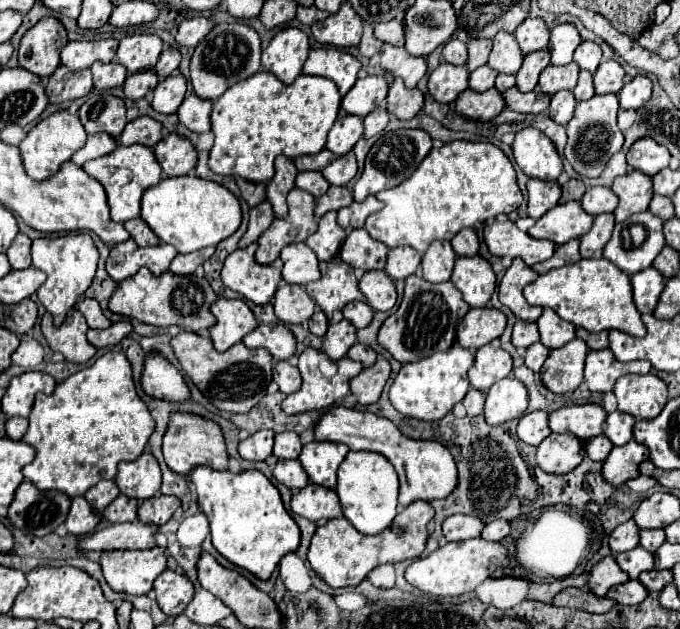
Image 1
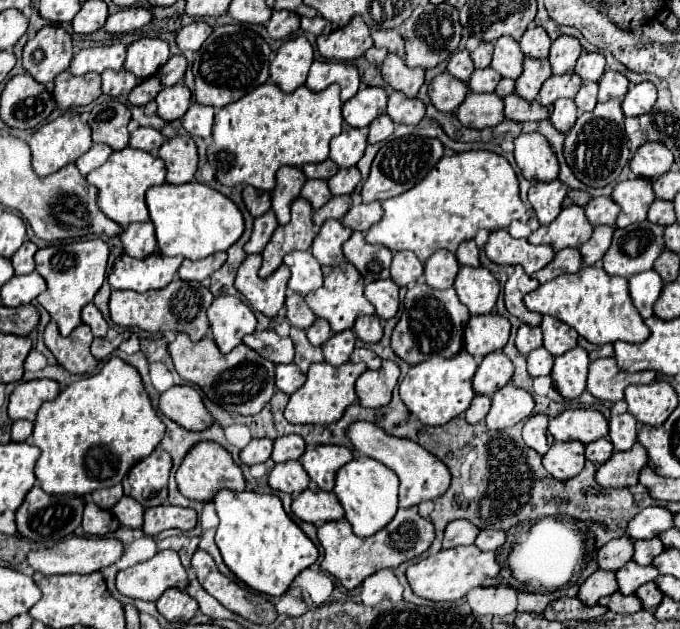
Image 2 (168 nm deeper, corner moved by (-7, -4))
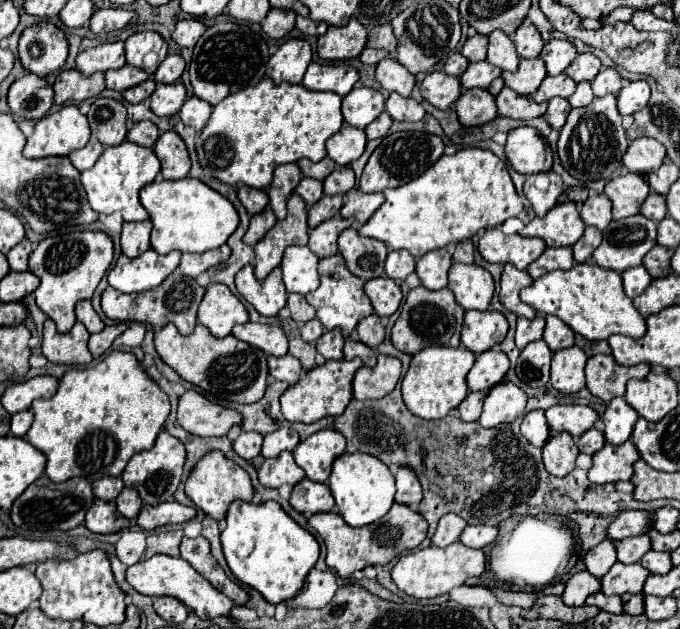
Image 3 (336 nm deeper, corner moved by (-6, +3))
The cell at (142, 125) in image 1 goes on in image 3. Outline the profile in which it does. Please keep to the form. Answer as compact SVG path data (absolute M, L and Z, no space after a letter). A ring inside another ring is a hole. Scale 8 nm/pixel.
M137 122L131 130L129 130L129 134L127 134L127 140L129 142L137 142L139 146L147 146L147 148L151 148L155 142L157 142L157 138L159 138L159 130L157 130L157 126L153 126L151 122Z

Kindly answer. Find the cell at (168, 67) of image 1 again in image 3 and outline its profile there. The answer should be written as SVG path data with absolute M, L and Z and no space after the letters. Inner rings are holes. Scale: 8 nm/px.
M169 54L155 70L153 78L157 84L173 84L181 78L183 70L185 70L185 60L181 58L181 54Z

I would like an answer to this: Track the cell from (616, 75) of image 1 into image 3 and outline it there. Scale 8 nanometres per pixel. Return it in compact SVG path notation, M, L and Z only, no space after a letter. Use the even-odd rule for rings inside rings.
M603 68L591 82L595 96L617 94L621 90L621 76L613 68Z

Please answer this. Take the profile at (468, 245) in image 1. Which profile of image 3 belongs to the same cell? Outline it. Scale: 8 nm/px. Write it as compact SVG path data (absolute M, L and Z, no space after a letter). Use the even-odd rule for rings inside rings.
M463 240L457 244L455 252L453 252L453 260L461 262L461 264L473 264L473 244L471 240Z

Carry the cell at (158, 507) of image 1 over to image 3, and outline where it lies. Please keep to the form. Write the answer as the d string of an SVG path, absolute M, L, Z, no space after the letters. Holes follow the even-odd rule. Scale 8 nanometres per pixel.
M163 502L157 506L143 506L137 524L143 530L153 530L165 524L183 524L195 518L195 510L189 506L183 506L179 502Z

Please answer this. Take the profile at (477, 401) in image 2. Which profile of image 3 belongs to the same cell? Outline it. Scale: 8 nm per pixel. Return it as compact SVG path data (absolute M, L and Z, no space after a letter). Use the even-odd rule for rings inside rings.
M469 392L465 396L465 400L459 404L459 416L465 422L475 422L479 420L481 412L483 412L483 400L485 400L487 392Z

